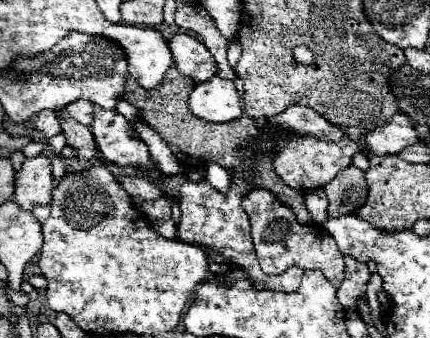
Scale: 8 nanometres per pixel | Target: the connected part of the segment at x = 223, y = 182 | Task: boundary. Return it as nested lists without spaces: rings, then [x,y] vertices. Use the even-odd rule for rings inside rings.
[[[209,164],[205,168],[205,180],[221,194],[225,194],[229,190],[229,182],[231,182],[231,176],[229,172],[225,172],[223,168],[217,168],[217,164]]]

